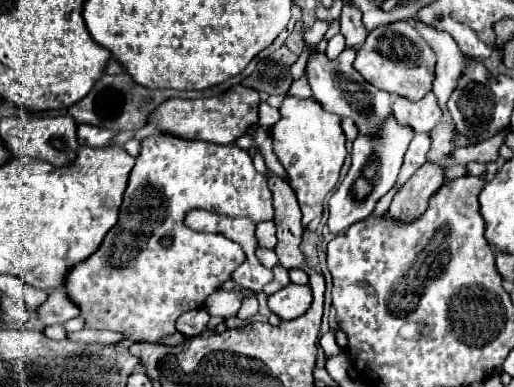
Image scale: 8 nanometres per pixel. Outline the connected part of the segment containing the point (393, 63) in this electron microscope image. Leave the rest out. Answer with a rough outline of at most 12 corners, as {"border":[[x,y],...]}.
{"border":[[411,22],[367,34],[355,70],[379,90],[421,100],[435,56]]}

